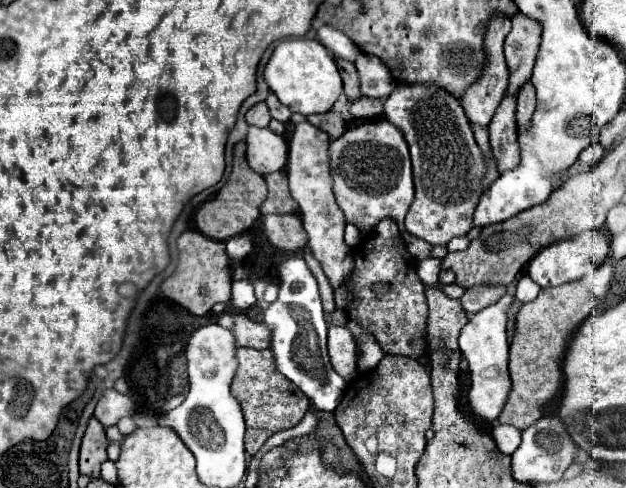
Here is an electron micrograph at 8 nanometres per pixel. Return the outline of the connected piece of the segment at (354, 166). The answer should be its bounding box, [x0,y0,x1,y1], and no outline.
[330,119,431,261]

